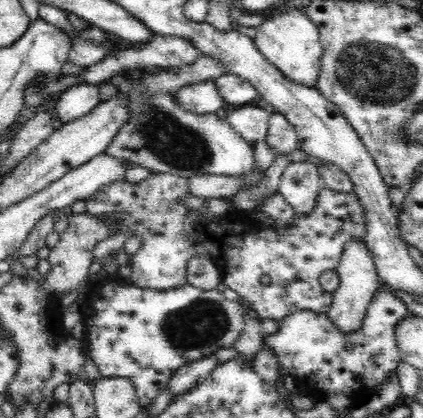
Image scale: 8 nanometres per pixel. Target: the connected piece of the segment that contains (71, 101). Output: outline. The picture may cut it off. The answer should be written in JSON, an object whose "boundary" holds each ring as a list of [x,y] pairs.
{"boundary":[[[77,84],[63,91],[56,101],[58,119],[65,124],[87,115],[99,105],[99,87],[95,84]]]}

